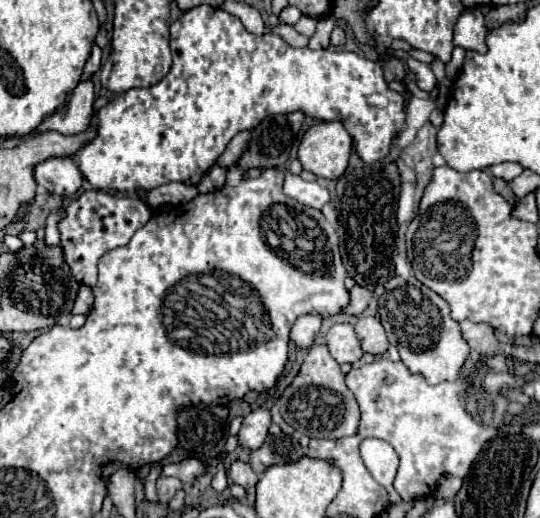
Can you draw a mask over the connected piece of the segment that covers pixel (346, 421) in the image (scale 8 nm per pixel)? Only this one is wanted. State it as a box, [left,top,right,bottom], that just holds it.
[281,343,359,437]

